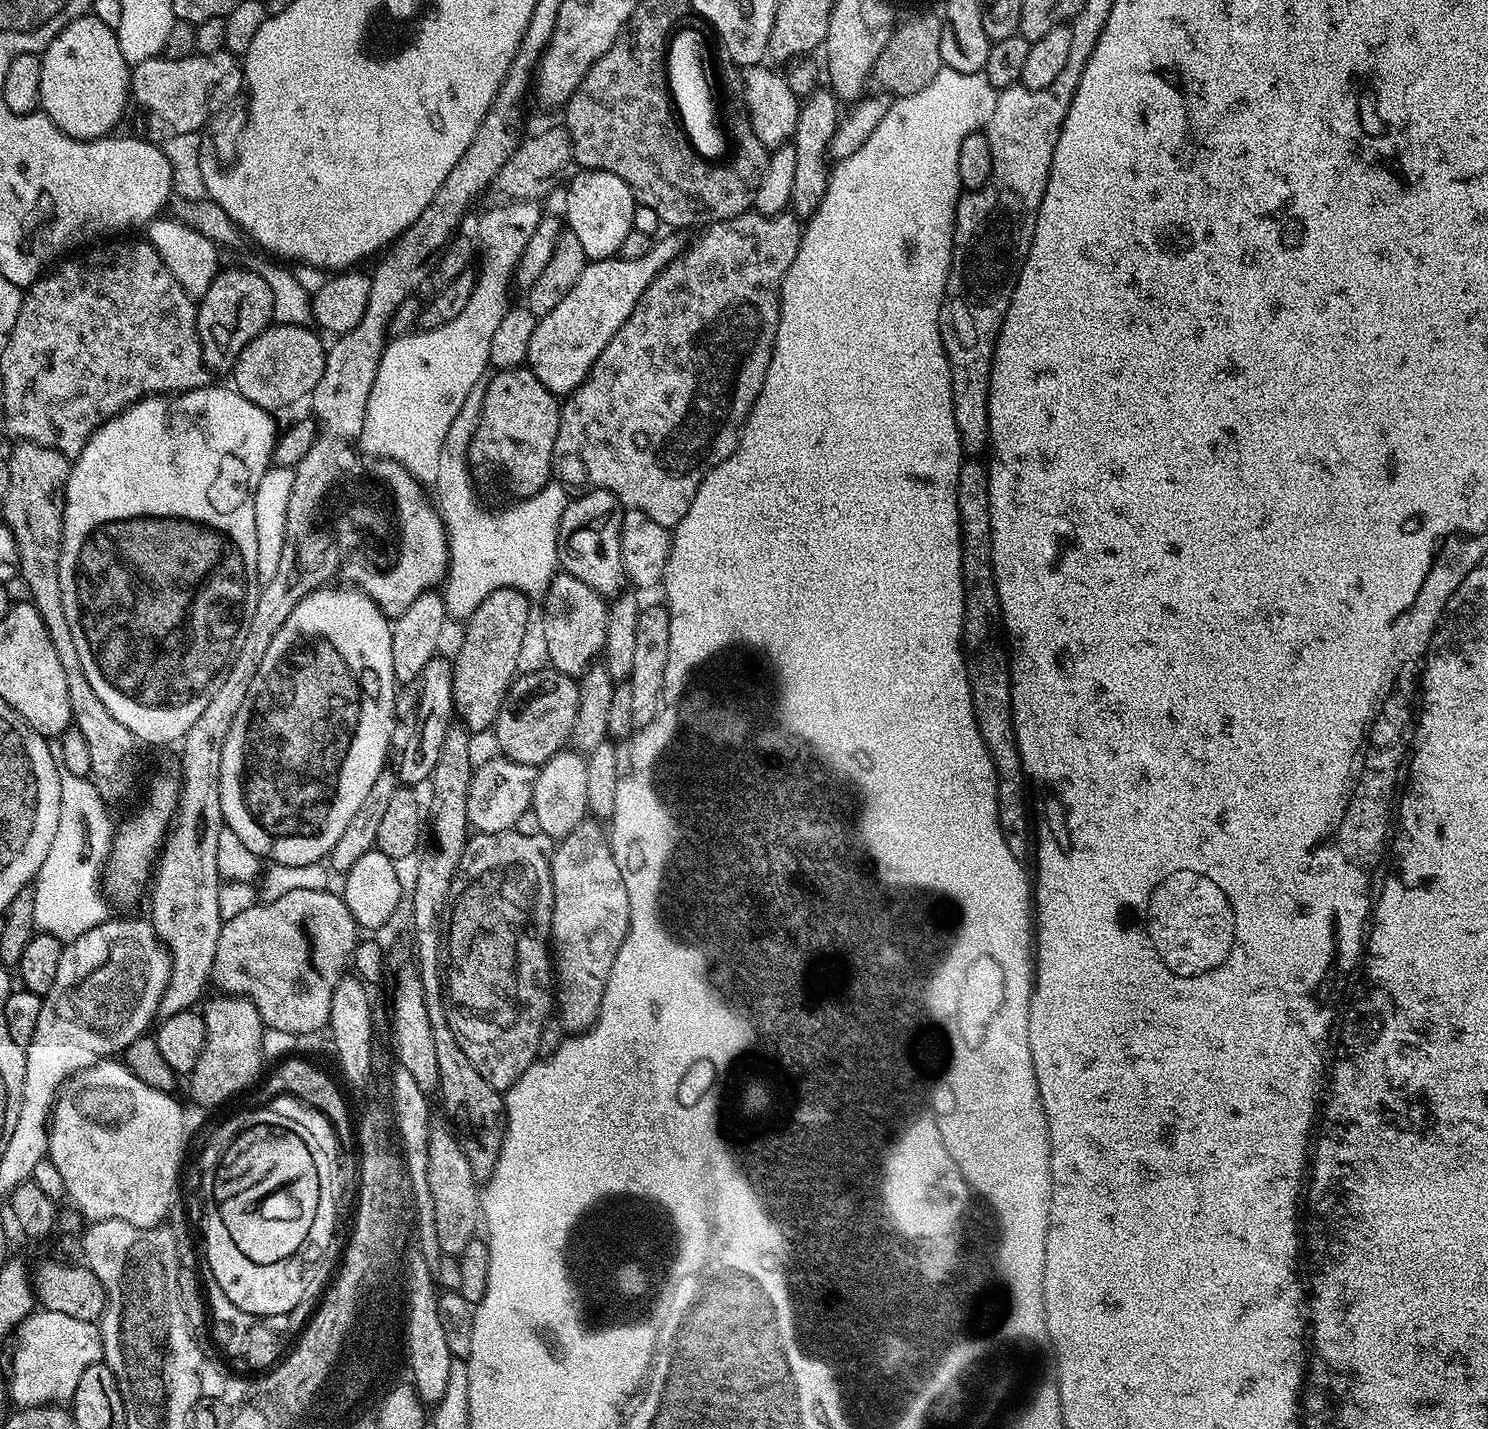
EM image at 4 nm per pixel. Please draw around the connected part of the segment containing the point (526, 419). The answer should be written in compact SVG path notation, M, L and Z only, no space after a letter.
M519 366L497 371L489 382L485 401L482 402L480 421L473 430L468 446L467 465L474 473L475 483L496 496L509 496L508 500L512 502L530 499L538 494L554 476L552 455L554 438L558 438L561 407L561 401L550 390L546 390L542 382L538 382L531 368Z

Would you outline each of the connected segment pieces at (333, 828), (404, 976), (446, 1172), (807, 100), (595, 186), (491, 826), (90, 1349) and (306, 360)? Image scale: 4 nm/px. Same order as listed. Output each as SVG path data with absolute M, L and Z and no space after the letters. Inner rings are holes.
M321 586L315 592L301 596L292 604L292 613L286 622L282 622L282 630L274 634L274 642L270 642L270 650L266 650L266 658L262 658L262 666L258 666L258 674L254 674L254 682L250 682L250 694L246 694L246 702L242 702L242 710L234 718L234 726L230 726L230 734L226 734L226 746L222 746L222 766L220 767L220 801L224 823L238 838L242 838L242 846L254 855L274 864L286 866L306 866L319 864L324 855L335 849L343 838L351 819L358 812L358 806L370 794L370 786L374 780L386 772L384 763L388 760L388 747L392 744L392 731L396 728L396 691L398 685L394 678L394 662L390 655L390 638L392 624L367 592L356 588L332 588Z
M400 968L396 972L396 989L392 992L392 1048L396 1051L399 1067L410 1070L414 1082L425 1094L437 1091L438 1057L434 1054L434 1034L430 1026L430 1018L426 1016L426 1002L417 976L417 969Z
M433 1127L428 1133L428 1182L438 1246L443 1255L458 1258L477 1235L476 1224L478 1228L482 1213L478 1199L478 1184L476 1188L478 1177L473 1172L466 1154L460 1149L459 1139L445 1128Z
M816 89L803 99L798 116L798 126L792 135L791 145L794 154L798 154L798 167L794 173L794 194L790 205L791 211L797 217L807 218L815 214L822 198L826 194L826 186L830 175L828 147L830 138L839 124L840 102L831 89Z
M587 170L577 173L564 196L563 215L566 217L567 227L578 234L578 242L582 242L582 250L586 250L589 261L615 257L622 242L626 242L626 234L633 231L634 210L637 206L634 194L630 186L622 182L622 178L618 178L618 174Z
M507 758L488 760L472 773L468 790L468 819L477 833L507 832L515 829L519 816L532 807L532 791L536 785L537 769Z
M33 1311L20 1324L15 1340L12 1376L9 1375L7 1381L11 1403L17 1409L71 1401L78 1386L78 1378L82 1378L90 1366L101 1363L104 1355L99 1327L91 1320L70 1318L67 1314Z
M273 323L257 334L242 350L234 369L237 392L260 408L288 408L300 399L311 397L324 373L326 344L303 324Z

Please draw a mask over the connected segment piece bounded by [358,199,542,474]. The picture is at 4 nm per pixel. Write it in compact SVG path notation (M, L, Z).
M535 199L502 203L504 204L480 216L478 244L479 247L480 244L484 247L485 260L481 262L480 268L478 264L476 285L470 294L470 302L466 302L466 310L462 310L462 314L458 314L454 322L446 322L446 326L417 331L417 336L403 335L393 339L385 347L378 374L374 378L374 386L370 390L368 410L364 414L364 428L358 437L361 453L372 458L393 460L413 474L419 473L419 468L434 470L438 466L442 442L446 439L450 424L457 417L458 410L461 409L462 402L474 382L477 382L479 376L489 367L490 340L509 305L508 287L513 287L516 264L522 258L522 250L526 250L526 242L530 242L542 215L542 209L538 206L540 204Z

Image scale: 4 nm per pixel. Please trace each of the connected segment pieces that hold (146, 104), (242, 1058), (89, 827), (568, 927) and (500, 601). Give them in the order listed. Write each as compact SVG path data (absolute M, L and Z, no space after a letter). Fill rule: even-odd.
M227 50L205 56L197 54L181 60L147 60L131 69L130 96L134 104L148 112L150 119L157 120L164 128L169 128L169 133L199 133L212 115L220 83L231 74L235 64L237 67L237 57Z
M216 994L216 997L206 1004L202 1008L206 1046L202 1046L202 1058L198 1058L198 1066L194 1066L190 1080L193 1098L202 1107L212 1108L215 1104L226 1103L231 1096L238 1095L243 1088L248 1088L255 1082L256 1075L260 1072L260 1064L265 1063L262 1054L265 1025L254 1002L245 996Z
M61 771L60 781L62 810L58 818L58 831L54 833L50 854L46 854L46 862L42 862L34 881L34 922L36 932L45 932L67 942L77 940L79 936L86 934L86 930L94 930L94 926L109 919L109 901L102 891L102 869L108 859L108 851L112 848L114 820L112 824L111 818L108 817L109 805L102 798L102 794L98 794L89 777Z
M584 819L569 836L555 845L551 855L554 910L550 952L554 957L554 1004L561 1025L568 1034L589 1031L596 1023L614 958L630 926L630 898L626 894L626 882L622 882L622 874L605 829L603 832L595 823L599 824L595 819Z
M516 588L494 590L463 625L464 641L452 666L454 706L463 727L472 734L493 727L504 696L518 676L520 651L528 632L529 597Z

